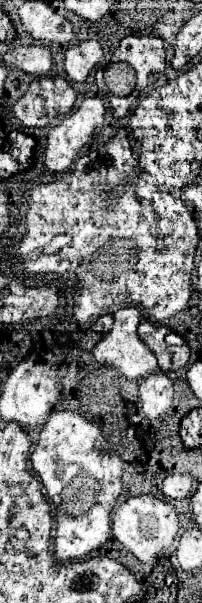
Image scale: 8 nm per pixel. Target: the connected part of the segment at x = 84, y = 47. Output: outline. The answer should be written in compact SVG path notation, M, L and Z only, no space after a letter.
M84 40L78 44L72 44L66 50L64 58L64 70L66 76L74 82L84 82L88 72L102 60L102 46L96 40Z

